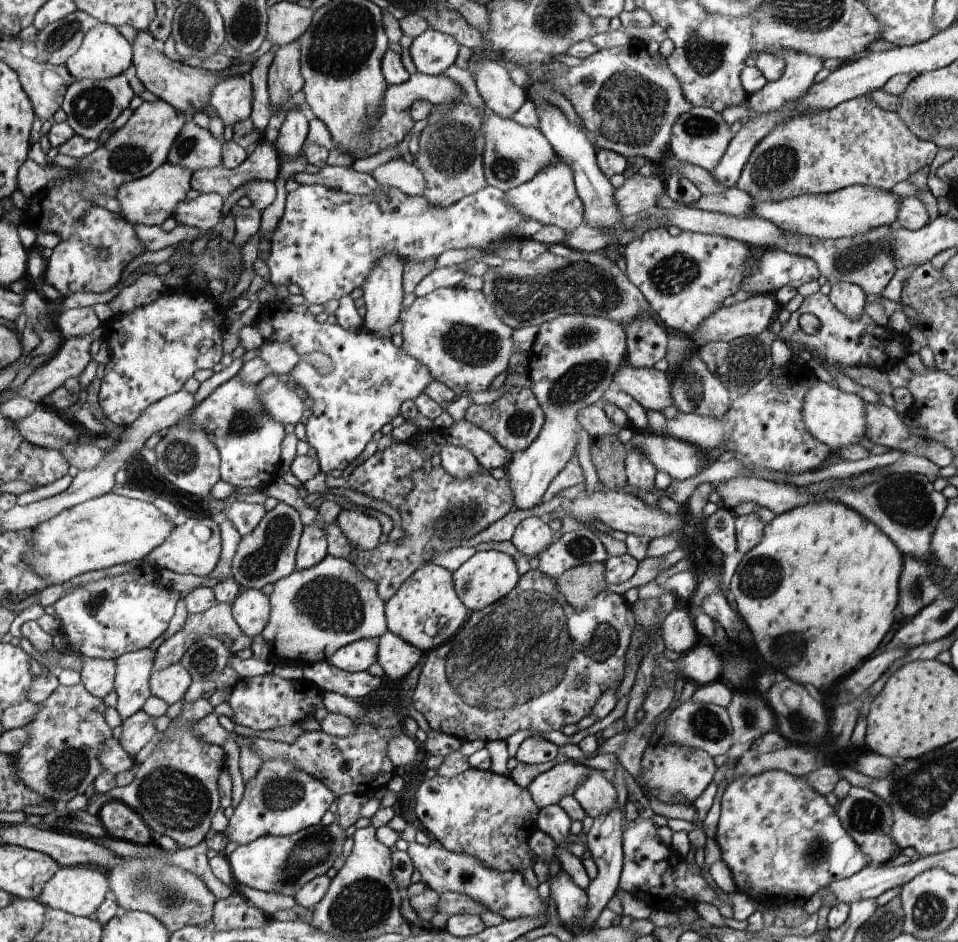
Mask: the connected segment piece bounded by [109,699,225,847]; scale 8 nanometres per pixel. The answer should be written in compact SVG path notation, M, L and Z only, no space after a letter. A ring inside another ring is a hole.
M198 699L195 702L184 702L182 713L173 718L168 728L156 737L156 748L150 754L150 758L137 764L135 777L129 785L116 786L109 791L112 799L125 801L130 808L135 809L145 821L152 832L170 836L178 846L196 846L204 840L204 836L210 830L210 820L220 808L219 786L216 786L218 776L221 776L225 766L224 750L217 744L210 744L210 741L194 734L194 724L205 719L209 714L214 713L214 707L209 699Z

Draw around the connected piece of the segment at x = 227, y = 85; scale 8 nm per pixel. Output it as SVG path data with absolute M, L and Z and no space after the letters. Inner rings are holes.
M236 75L218 82L209 103L225 127L233 127L250 119L253 112L253 84L250 77Z

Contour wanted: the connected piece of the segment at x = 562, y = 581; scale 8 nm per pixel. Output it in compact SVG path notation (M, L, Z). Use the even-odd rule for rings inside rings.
M598 562L575 566L557 580L558 589L574 608L580 608L588 600L600 594L608 586L605 579L606 563Z

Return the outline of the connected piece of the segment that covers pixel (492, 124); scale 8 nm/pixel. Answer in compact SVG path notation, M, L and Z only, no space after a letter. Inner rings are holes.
M487 111L482 122L482 132L484 132L482 160L486 180L490 186L502 189L505 193L532 180L542 168L557 162L556 150L541 129L525 127L515 120Z

